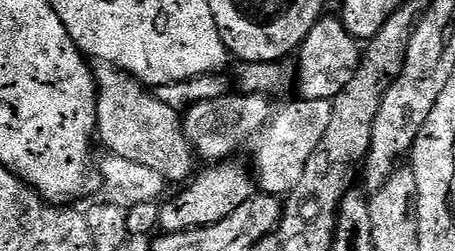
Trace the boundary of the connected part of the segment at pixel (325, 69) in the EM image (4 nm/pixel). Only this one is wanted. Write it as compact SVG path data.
M321 16L319 21L310 27L310 35L300 44L298 50L298 72L295 79L295 92L306 101L331 101L346 88L346 83L354 79L362 56L361 42L346 31L339 16Z

